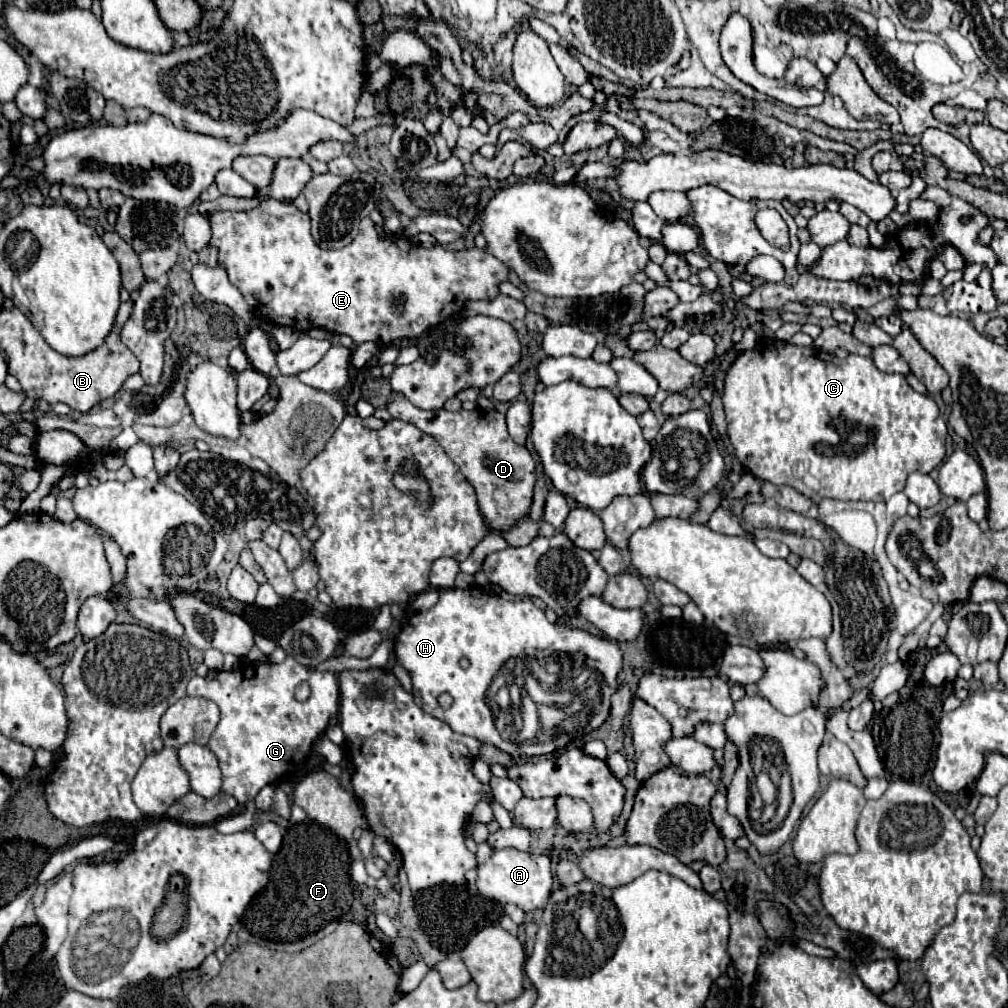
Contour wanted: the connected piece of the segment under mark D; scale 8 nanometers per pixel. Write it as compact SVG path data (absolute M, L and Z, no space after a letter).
M398 393L392 395L388 413L394 419L412 423L422 433L434 437L442 445L446 455L460 467L462 475L474 487L482 519L490 531L506 533L522 517L528 515L536 483L536 463L526 447L520 447L510 439L502 413L484 413L480 409L464 409L458 413L450 413L446 409L424 411L414 407L410 401L406 401L406 397Z

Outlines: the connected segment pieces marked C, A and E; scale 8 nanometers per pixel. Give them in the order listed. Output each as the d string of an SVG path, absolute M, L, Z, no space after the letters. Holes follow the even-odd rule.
M758 339L754 349L742 351L736 361L728 367L726 377L724 377L724 389L722 389L722 405L726 411L726 421L728 421L728 437L730 443L736 451L736 457L740 463L758 479L770 481L774 485L790 485L802 495L820 495L820 497L832 497L832 499L860 499L860 501L888 501L894 493L904 489L906 477L912 471L920 473L930 473L934 467L938 467L944 459L944 441L948 435L946 421L940 417L938 405L934 399L916 393L906 377L898 373L878 373L872 357L860 357L860 355L848 355L846 359L838 359L836 355L822 357L816 347L798 347L786 341L778 339ZM804 473L810 473L820 481L820 491L814 491L804 485Z
M498 849L492 853L492 857L478 867L478 891L494 899L502 905L516 903L524 911L536 911L544 909L552 891L552 869L550 869L550 857L546 855L534 855L534 853L522 853L516 849Z
M266 201L260 203L258 207L250 209L250 211L220 211L220 213L212 213L210 215L210 227L212 227L212 237L208 241L208 247L216 247L218 249L218 261L220 265L226 269L228 279L234 287L238 287L238 291L244 295L246 303L260 315L272 319L276 325L290 325L296 331L308 331L312 327L326 327L332 333L346 333L348 337L352 337L354 343L360 341L374 341L378 345L396 345L402 339L414 341L414 337L422 337L426 329L440 325L444 319L448 319L450 315L458 313L464 307L466 299L486 299L486 297L494 297L498 295L498 283L508 281L508 267L498 261L494 255L480 251L478 247L474 249L462 249L462 251L446 251L442 247L432 247L432 249L424 249L418 247L414 243L410 243L408 239L402 237L378 237L375 224L369 217L362 219L360 223L360 233L358 237L344 249L340 251L322 251L318 249L318 245L314 245L312 235L310 235L310 215L298 211L292 203L282 203L282 201Z

